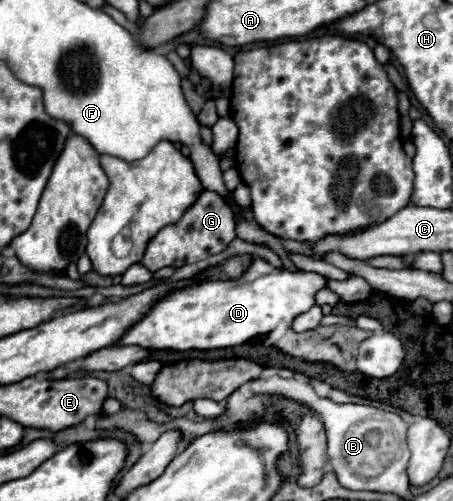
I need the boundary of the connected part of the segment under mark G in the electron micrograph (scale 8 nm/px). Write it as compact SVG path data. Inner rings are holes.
M204 190L198 198L198 202L186 210L186 214L182 216L182 220L178 224L166 226L162 228L150 242L148 248L144 252L144 258L140 260L140 264L144 264L150 272L158 272L164 266L184 266L184 264L192 264L198 260L204 260L212 254L222 252L234 238L236 220L234 220L234 212L230 210L230 206L226 204L226 200L222 200L222 196L216 196L214 192Z

